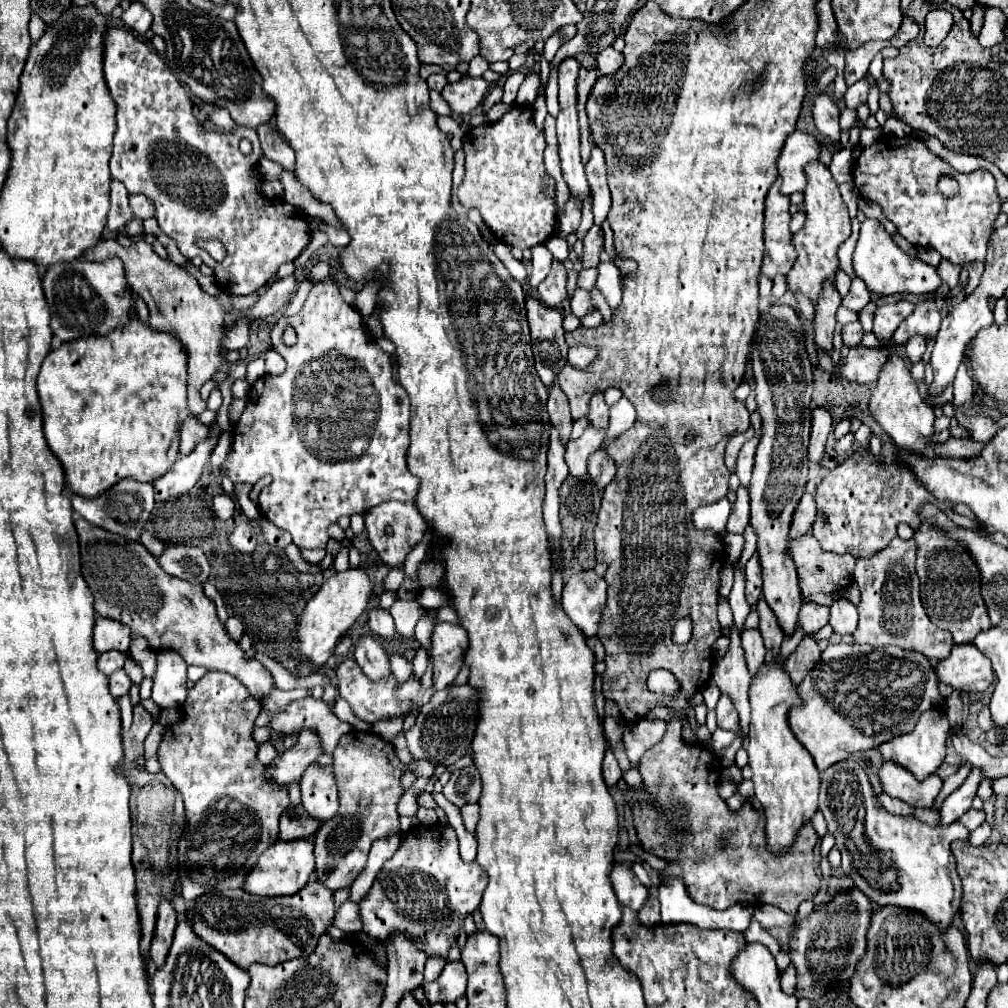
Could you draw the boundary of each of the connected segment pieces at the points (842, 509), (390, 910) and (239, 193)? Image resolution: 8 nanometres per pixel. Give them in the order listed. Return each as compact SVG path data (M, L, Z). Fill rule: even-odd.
M884 445L882 449L882 455L886 459L884 467L878 465L878 461L870 451L854 453L822 479L822 483L816 489L818 513L812 525L812 533L818 539L822 551L838 555L850 553L856 559L868 559L874 553L882 551L896 537L896 525L900 521L916 529L920 525L916 509L926 501L936 503L957 525L988 535L972 519L958 512L952 515L952 511L948 511L940 501L936 501L930 493L926 493L926 489L922 489L922 485L914 481L912 473L896 465L894 453L896 449L892 445Z
M434 825L434 827L416 827L415 833L406 836L400 845L400 849L384 863L378 877L374 879L374 885L364 895L364 899L358 901L358 917L362 921L364 933L370 937L376 937L380 941L386 941L386 937L394 929L402 929L404 933L410 933L414 941L426 949L428 957L442 955L448 957L448 949L456 943L458 931L464 925L464 919L468 913L474 913L474 909L482 901L482 893L486 889L486 873L476 865L466 865L458 855L458 839L452 827ZM446 927L452 927L452 933L446 939L436 939Z
M108 27L104 33L104 79L110 95L116 103L116 133L114 133L114 153L109 167L112 179L126 185L130 193L142 193L156 199L158 211L156 221L160 229L172 237L180 253L188 259L200 255L202 261L212 269L212 257L208 251L200 249L194 239L218 239L228 255L220 263L216 281L222 291L236 295L250 295L264 287L272 275L276 275L282 263L298 259L310 241L310 227L302 211L286 203L284 199L266 199L260 195L260 175L254 171L262 155L260 141L254 129L236 127L234 133L218 133L200 129L192 113L192 101L188 91L170 73L166 63L152 51L144 41L140 41L132 31L120 27ZM248 139L252 143L252 153L244 155L240 151L240 141Z

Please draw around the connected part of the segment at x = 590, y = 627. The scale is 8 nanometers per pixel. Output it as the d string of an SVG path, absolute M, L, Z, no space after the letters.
M594 571L572 575L562 591L562 607L586 637L596 637L606 607L606 581Z

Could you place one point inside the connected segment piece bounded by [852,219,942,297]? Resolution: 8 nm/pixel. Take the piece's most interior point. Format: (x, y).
(878, 261)

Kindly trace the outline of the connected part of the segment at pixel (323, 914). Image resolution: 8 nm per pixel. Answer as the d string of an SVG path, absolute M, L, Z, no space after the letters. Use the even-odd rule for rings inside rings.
M310 881L294 895L286 897L256 897L244 889L226 889L220 893L220 915L200 917L194 921L194 933L228 957L240 969L252 963L278 965L286 959L308 957L314 951L318 937L332 925L334 891L318 881Z

